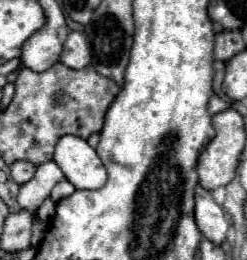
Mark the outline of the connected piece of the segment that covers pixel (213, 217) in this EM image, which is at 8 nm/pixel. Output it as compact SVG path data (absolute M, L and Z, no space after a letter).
M203 186L195 188L195 222L201 234L213 244L221 244L225 240L229 228L225 210L211 198L211 192Z

